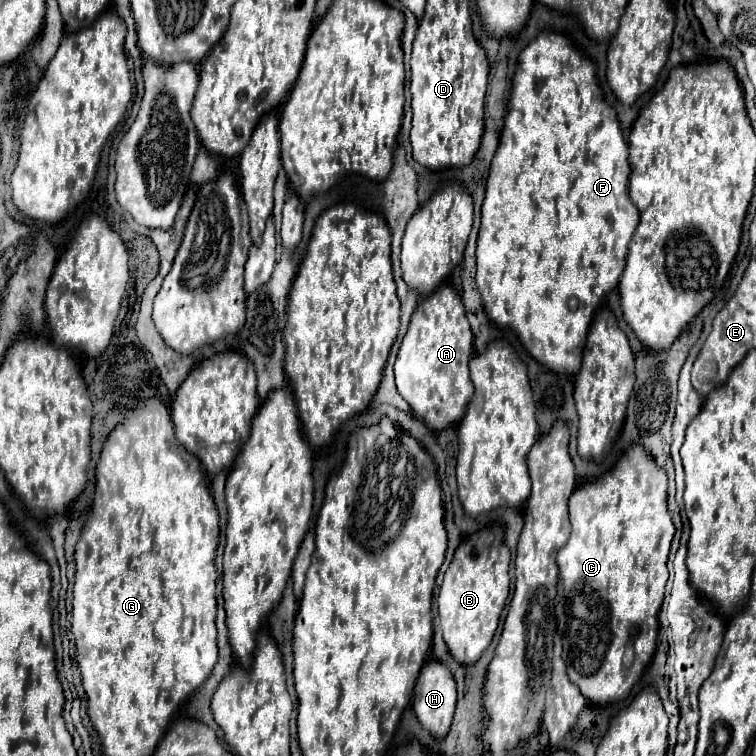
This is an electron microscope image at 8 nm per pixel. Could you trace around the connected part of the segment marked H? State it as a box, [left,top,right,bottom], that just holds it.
[413,660,457,738]

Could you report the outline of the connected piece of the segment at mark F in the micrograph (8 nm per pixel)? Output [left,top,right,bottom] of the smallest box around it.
[475,32,639,372]

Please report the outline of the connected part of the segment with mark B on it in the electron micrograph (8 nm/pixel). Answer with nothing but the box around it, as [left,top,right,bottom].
[437,524,509,664]

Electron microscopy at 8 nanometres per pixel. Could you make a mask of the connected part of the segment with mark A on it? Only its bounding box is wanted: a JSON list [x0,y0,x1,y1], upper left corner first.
[395,284,473,432]

